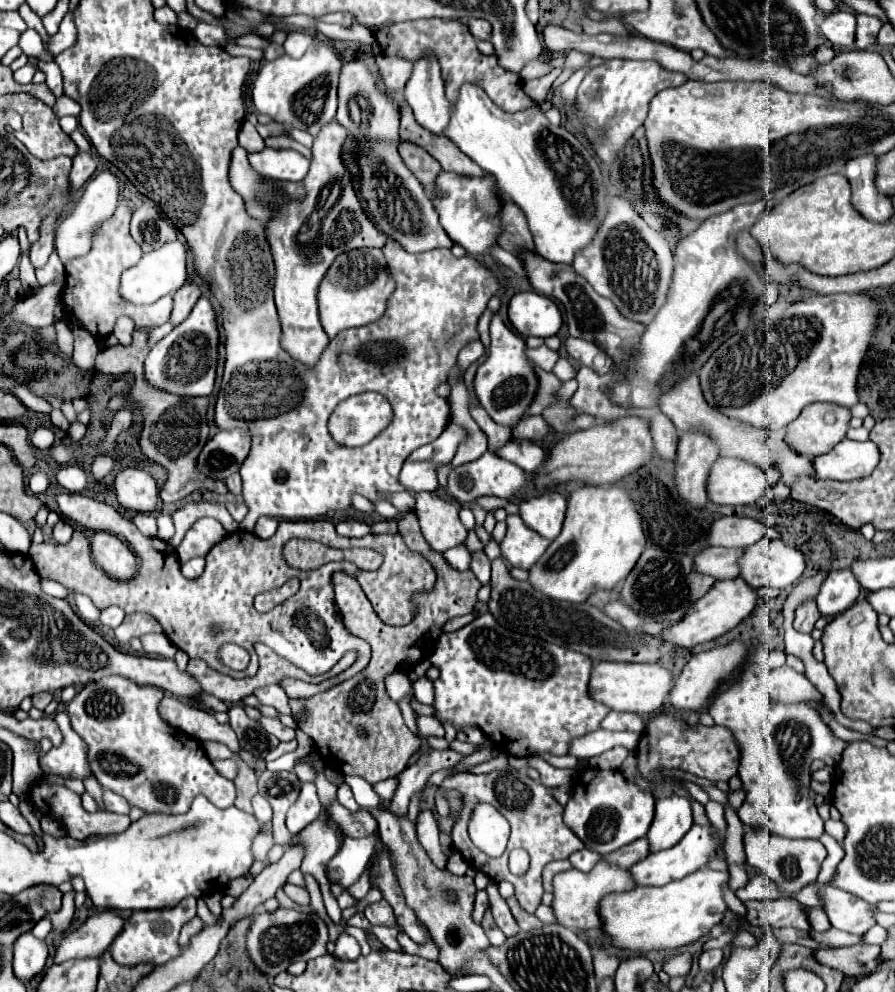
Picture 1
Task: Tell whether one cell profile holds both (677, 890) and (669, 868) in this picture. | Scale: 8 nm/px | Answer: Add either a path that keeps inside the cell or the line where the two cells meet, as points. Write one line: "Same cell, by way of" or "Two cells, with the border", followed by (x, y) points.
Two cells, with the border (635, 886), (664, 886), (672, 881), (687, 877), (698, 869), (705, 868)

